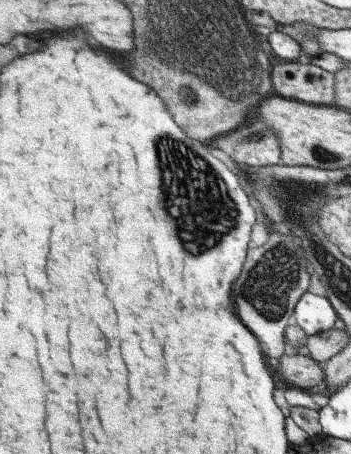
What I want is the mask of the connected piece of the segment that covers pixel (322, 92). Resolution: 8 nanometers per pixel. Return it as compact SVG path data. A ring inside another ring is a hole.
M296 60L276 64L272 80L274 90L280 96L312 104L333 102L334 78L331 72L314 65L300 64Z

